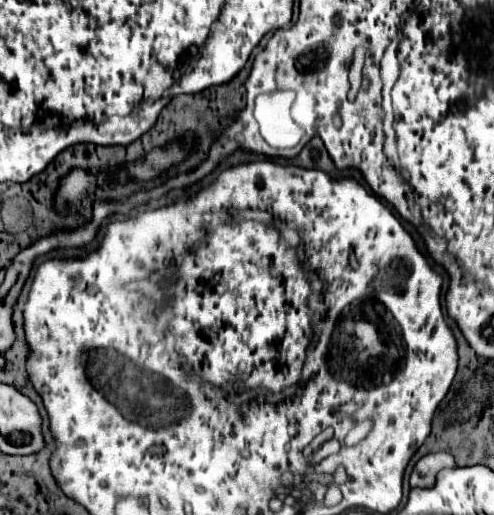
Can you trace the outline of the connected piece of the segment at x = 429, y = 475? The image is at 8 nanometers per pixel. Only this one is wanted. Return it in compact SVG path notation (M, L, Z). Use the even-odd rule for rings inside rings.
M433 452L423 456L413 472L411 472L411 488L431 488L435 484L435 476L437 472L441 472L443 468L453 468L455 460L451 454L447 452Z

